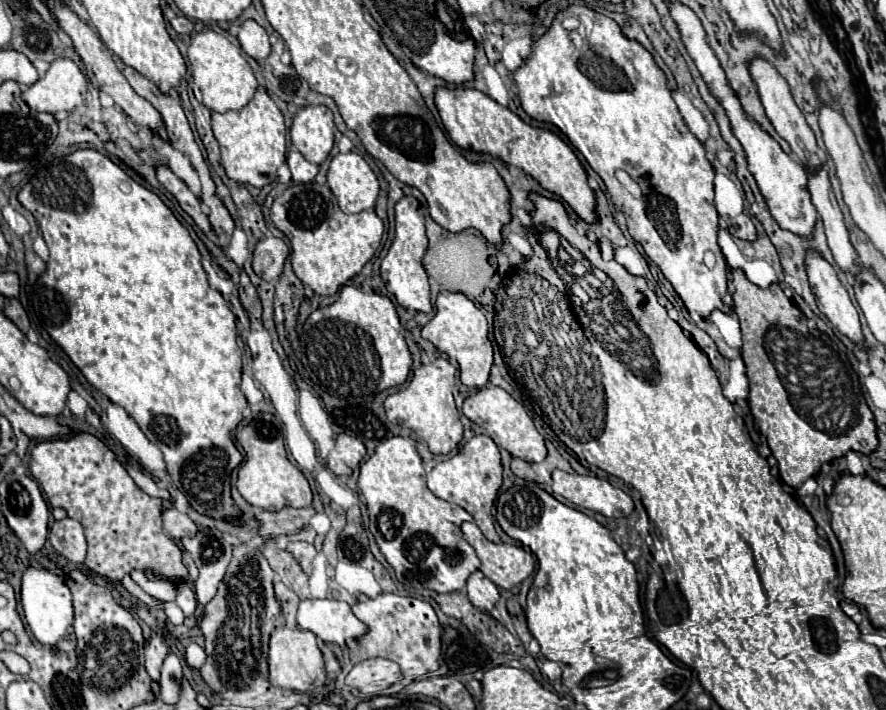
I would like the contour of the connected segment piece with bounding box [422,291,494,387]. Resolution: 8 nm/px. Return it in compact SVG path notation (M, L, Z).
M442 291L436 299L436 315L422 327L422 337L434 343L446 355L454 353L460 367L460 381L466 387L484 387L492 367L492 343L488 339L488 323L484 313L464 295Z

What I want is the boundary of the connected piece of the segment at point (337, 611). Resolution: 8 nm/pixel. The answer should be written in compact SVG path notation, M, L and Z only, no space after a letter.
M308 599L300 601L298 625L312 631L326 643L344 643L368 631L368 627L352 613L348 603L336 599Z

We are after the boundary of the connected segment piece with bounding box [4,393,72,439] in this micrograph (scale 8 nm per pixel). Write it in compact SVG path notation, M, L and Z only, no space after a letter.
M6 393L6 403L8 403L8 413L4 413L10 423L20 429L22 433L26 433L28 437L36 437L36 439L52 439L56 435L68 435L72 433L72 429L68 425L58 423L58 419L54 417L36 417L30 411L26 411L12 395Z

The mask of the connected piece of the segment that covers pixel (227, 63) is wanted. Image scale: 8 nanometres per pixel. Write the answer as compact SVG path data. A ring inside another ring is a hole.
M208 29L192 37L188 47L188 61L192 67L194 83L202 93L202 103L216 113L226 113L232 109L242 109L254 97L258 81L250 69L250 63L240 55L240 49L234 47L224 35Z

